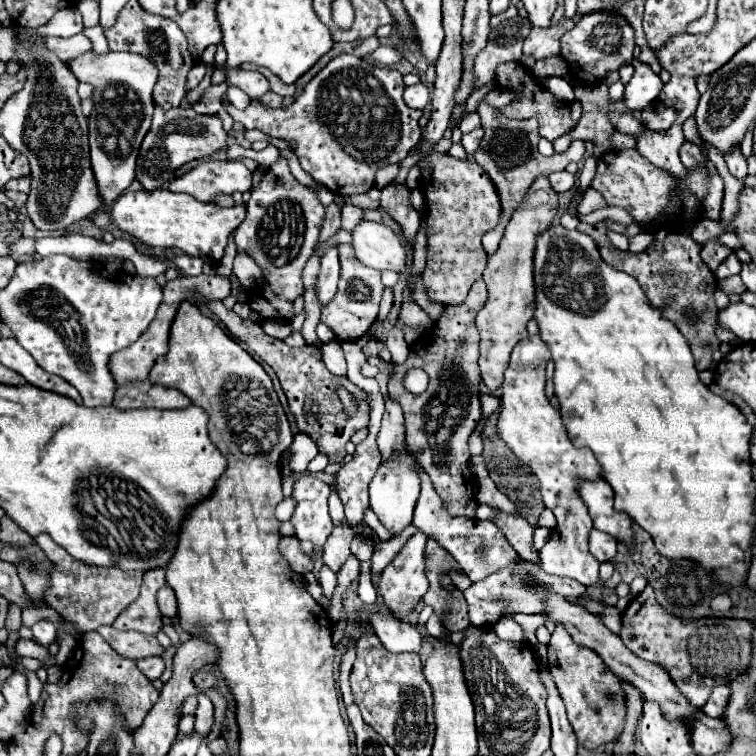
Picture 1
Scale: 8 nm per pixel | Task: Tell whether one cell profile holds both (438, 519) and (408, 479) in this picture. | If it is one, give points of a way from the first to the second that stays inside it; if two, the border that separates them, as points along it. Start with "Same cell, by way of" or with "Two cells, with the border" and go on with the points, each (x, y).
Two cells, with the border (412, 523), (415, 506), (417, 500), (419, 499), (421, 491), (421, 479), (419, 469)

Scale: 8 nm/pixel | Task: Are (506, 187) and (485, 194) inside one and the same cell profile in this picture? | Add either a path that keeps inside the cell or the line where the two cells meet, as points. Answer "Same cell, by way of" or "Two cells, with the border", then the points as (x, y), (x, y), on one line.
Two cells, with the border (472, 158), (489, 176), (497, 191), (498, 201), (501, 201), (501, 215), (498, 225), (482, 237), (482, 249), (486, 251), (488, 256)

